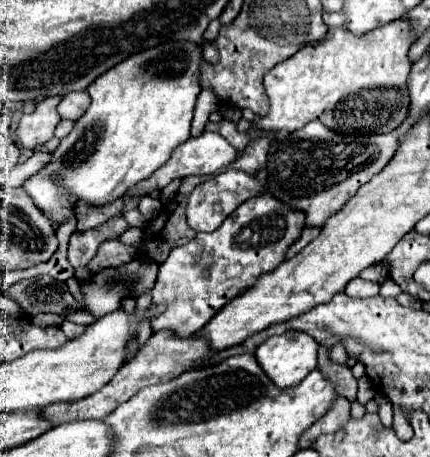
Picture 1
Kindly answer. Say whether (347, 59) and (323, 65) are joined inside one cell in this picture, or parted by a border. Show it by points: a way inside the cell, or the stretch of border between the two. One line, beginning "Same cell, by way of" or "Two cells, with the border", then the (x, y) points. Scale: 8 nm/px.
Same cell, by way of (338, 71)

